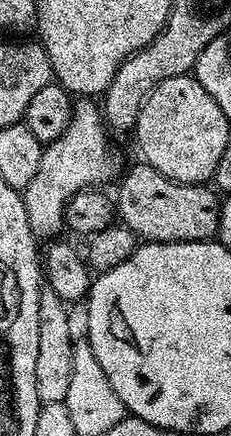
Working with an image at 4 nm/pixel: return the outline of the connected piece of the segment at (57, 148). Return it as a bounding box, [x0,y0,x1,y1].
[23,99,123,239]

